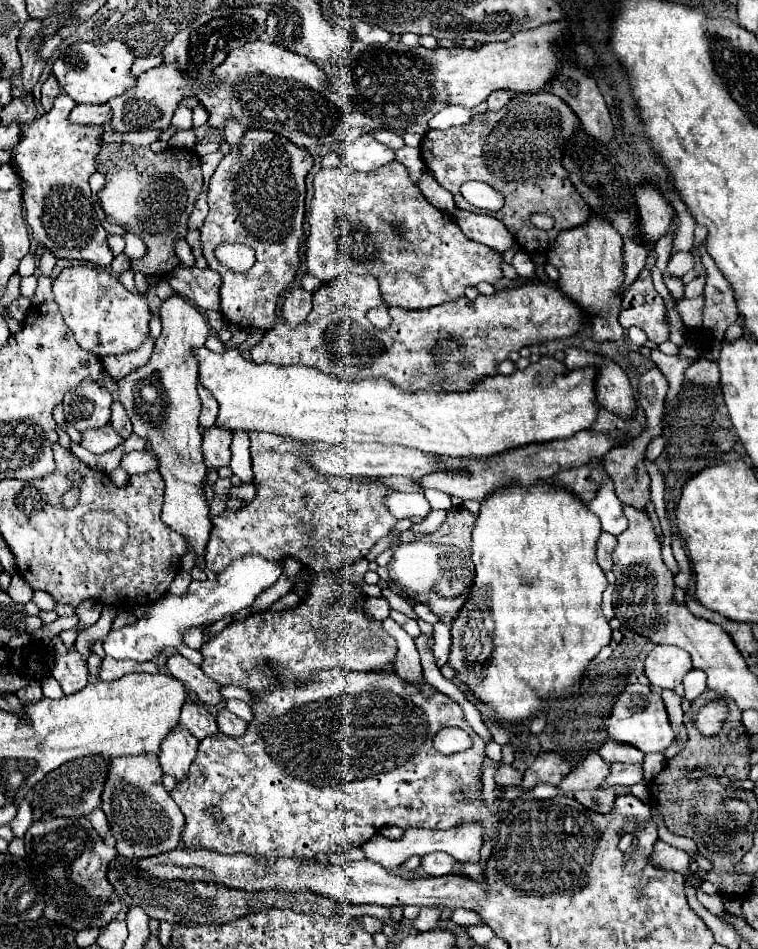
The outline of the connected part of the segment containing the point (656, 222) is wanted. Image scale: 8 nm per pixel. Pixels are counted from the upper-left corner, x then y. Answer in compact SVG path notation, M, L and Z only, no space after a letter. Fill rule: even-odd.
M641 185L635 189L635 195L637 195L641 231L645 235L645 241L655 243L659 237L663 237L669 231L673 209L655 187Z

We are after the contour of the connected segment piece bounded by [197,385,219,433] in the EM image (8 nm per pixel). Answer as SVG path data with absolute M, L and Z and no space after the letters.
M199 385L199 397L201 397L201 415L199 415L199 427L201 431L205 433L207 429L211 429L215 425L215 419L217 419L217 413L219 413L219 403L213 399L213 395L203 387Z

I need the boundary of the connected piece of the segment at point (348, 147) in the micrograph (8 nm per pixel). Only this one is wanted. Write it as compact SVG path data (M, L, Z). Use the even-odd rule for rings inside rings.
M361 135L355 141L341 143L335 153L355 171L373 171L395 159L393 151L383 143L377 143L371 135Z

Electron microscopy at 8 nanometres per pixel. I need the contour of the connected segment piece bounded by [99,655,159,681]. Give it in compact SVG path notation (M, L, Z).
M103 657L101 661L101 669L99 669L99 679L101 681L115 681L121 679L127 673L157 673L157 663L155 661L145 661L145 663L137 663L137 661L129 661L129 659L109 659Z

